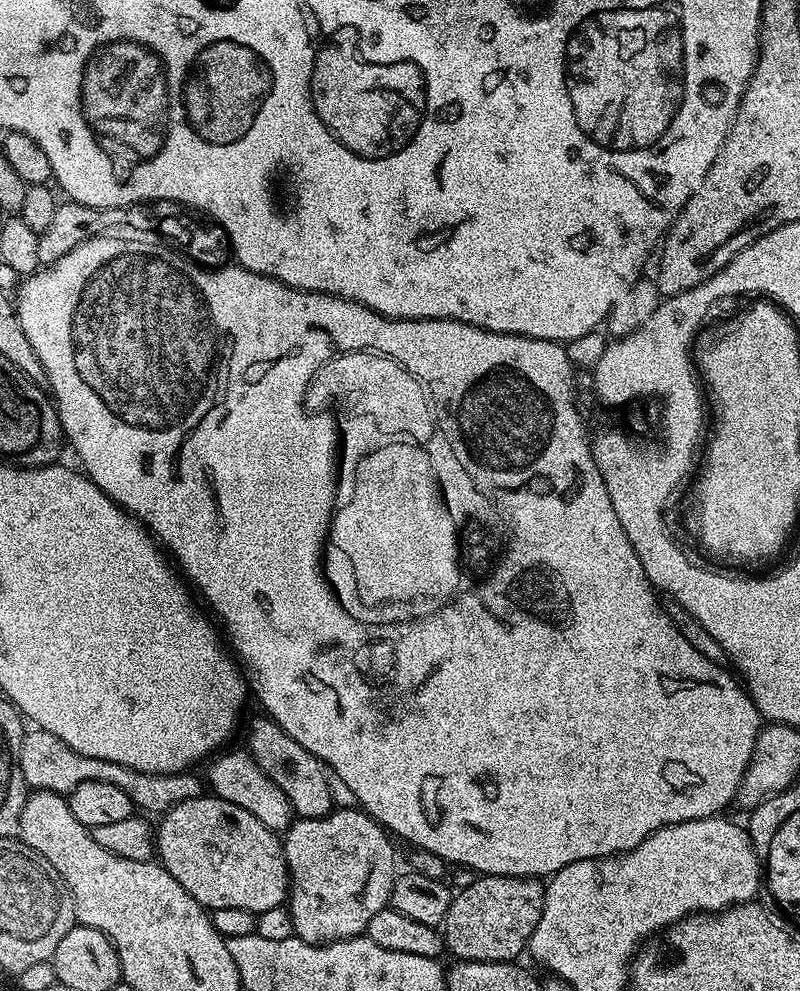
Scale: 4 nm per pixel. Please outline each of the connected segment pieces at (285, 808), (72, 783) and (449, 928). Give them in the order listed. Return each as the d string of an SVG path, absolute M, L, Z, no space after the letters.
M221 751L207 765L209 768L206 784L211 795L222 798L226 802L234 802L234 806L242 806L242 810L254 814L254 818L258 818L258 822L262 822L262 826L266 826L272 832L277 834L287 832L289 826L292 825L294 813L286 794L282 794L282 790L278 790L278 786L270 782L268 775L256 765L254 758L249 756L247 751L228 751Z
M28 730L24 733L24 741L20 747L20 765L24 775L24 783L29 789L37 792L57 792L67 794L82 782L110 782L110 786L118 786L133 802L141 813L168 812L180 802L196 799L205 795L206 784L195 775L195 771L175 772L174 774L146 774L138 770L130 770L126 766L118 766L114 762L106 762L102 758L86 758L86 754L78 754L62 742L62 738L54 738L54 734L39 730Z
M480 876L473 884L468 884L459 893L453 895L450 910L442 925L445 949L456 955L457 961L473 960L474 962L509 962L519 961L525 955L528 939L542 918L545 885L535 876Z

